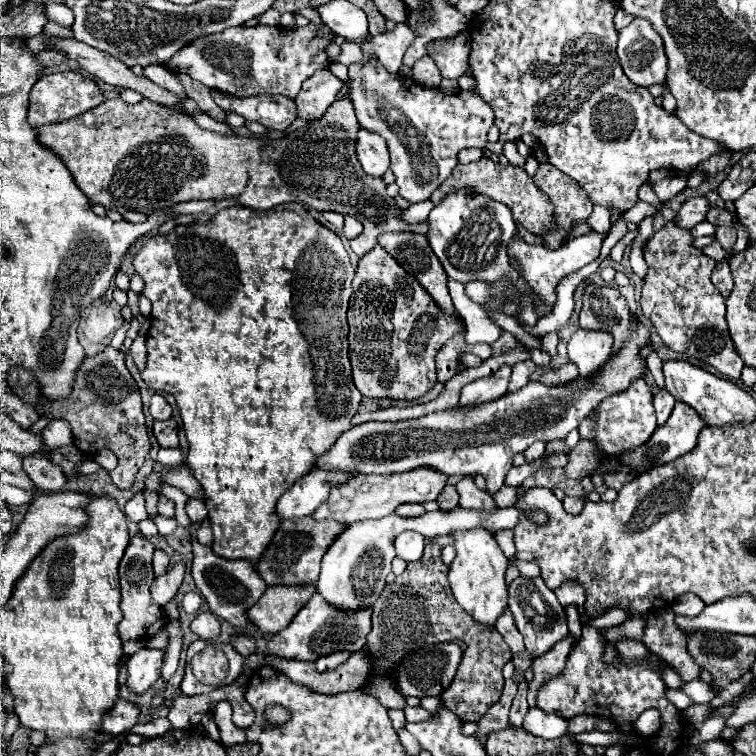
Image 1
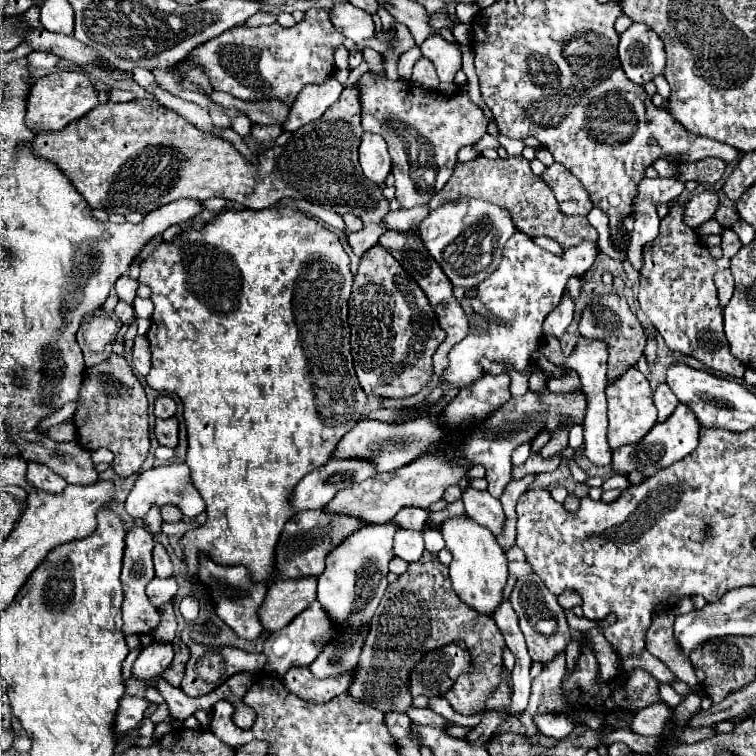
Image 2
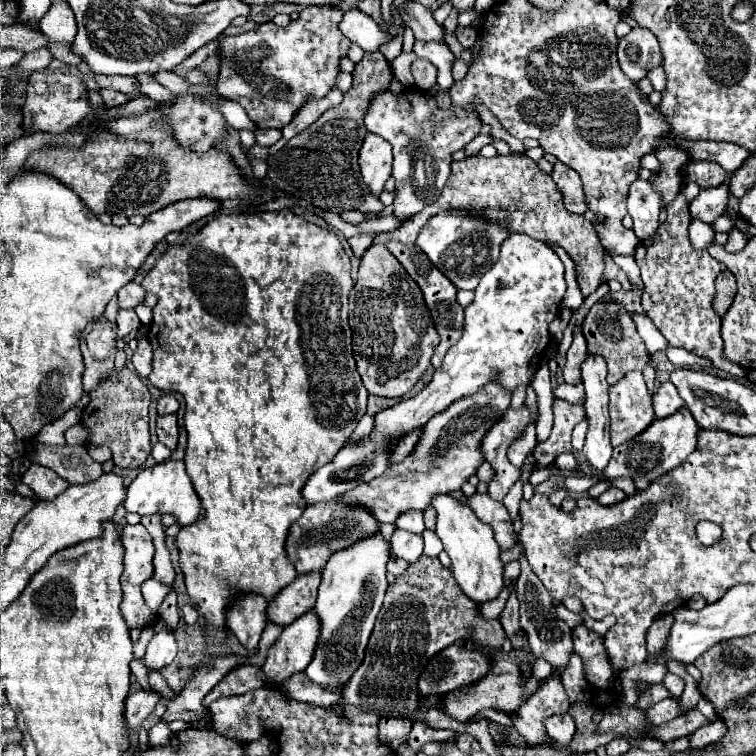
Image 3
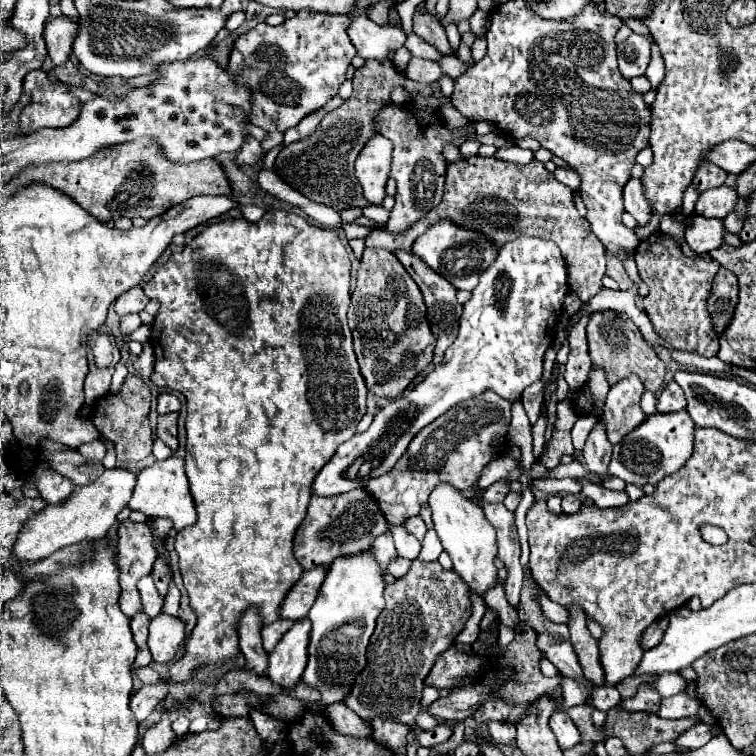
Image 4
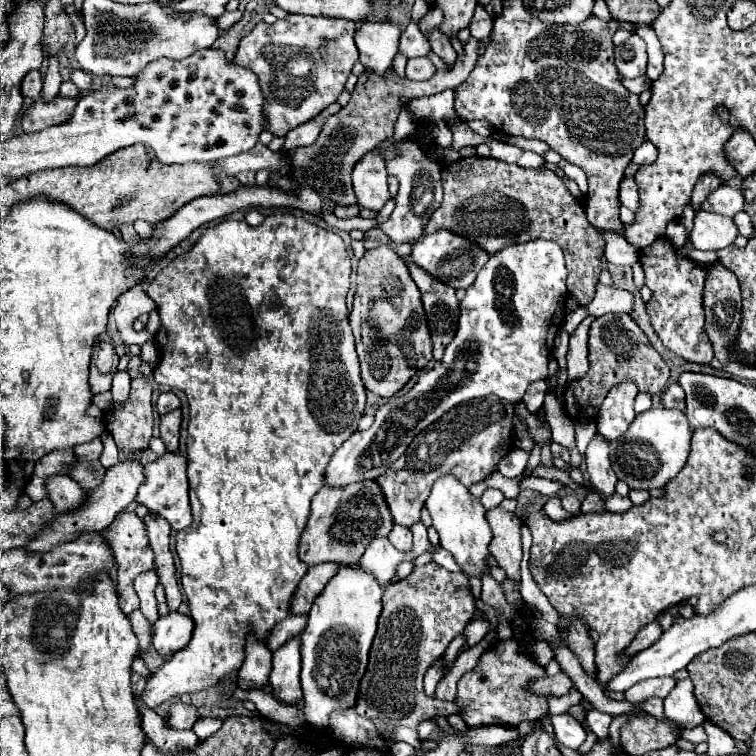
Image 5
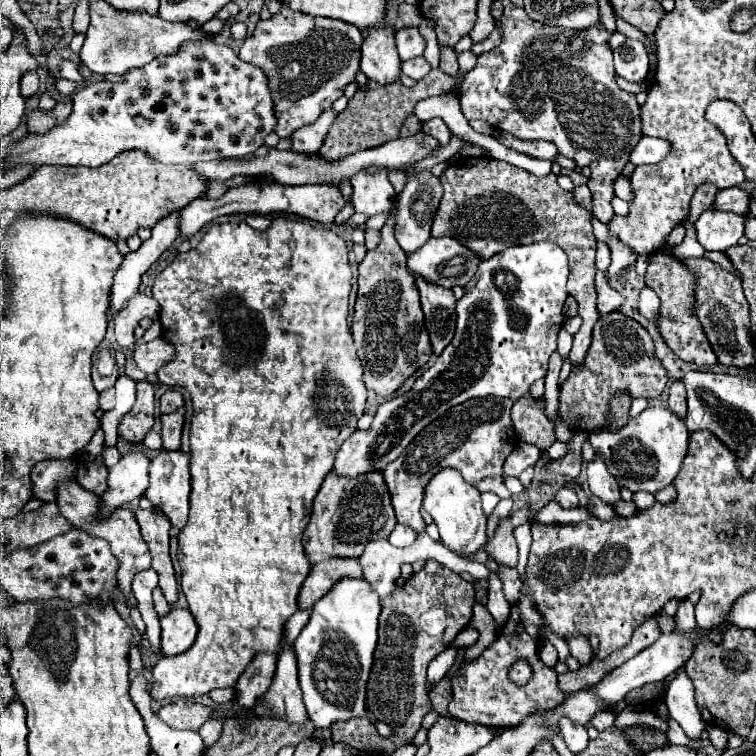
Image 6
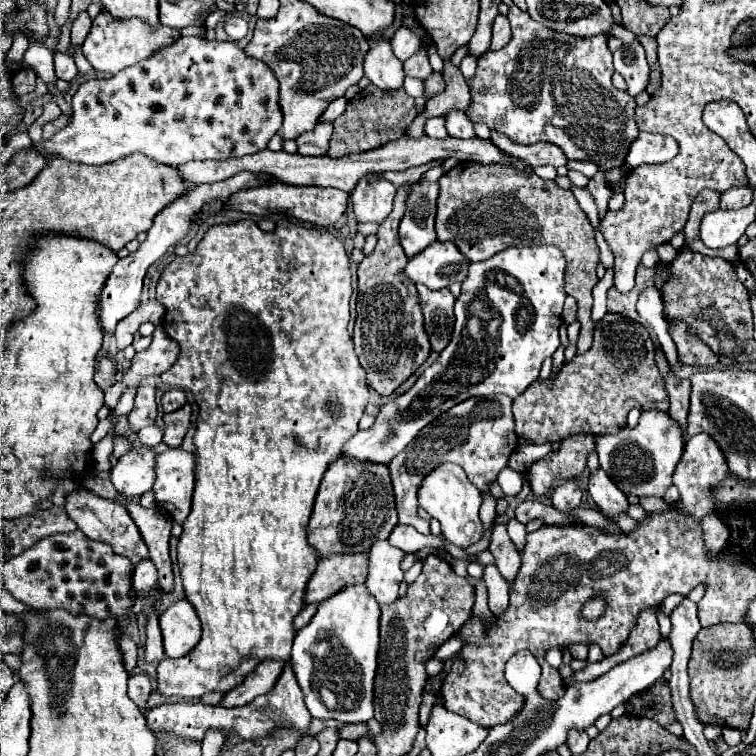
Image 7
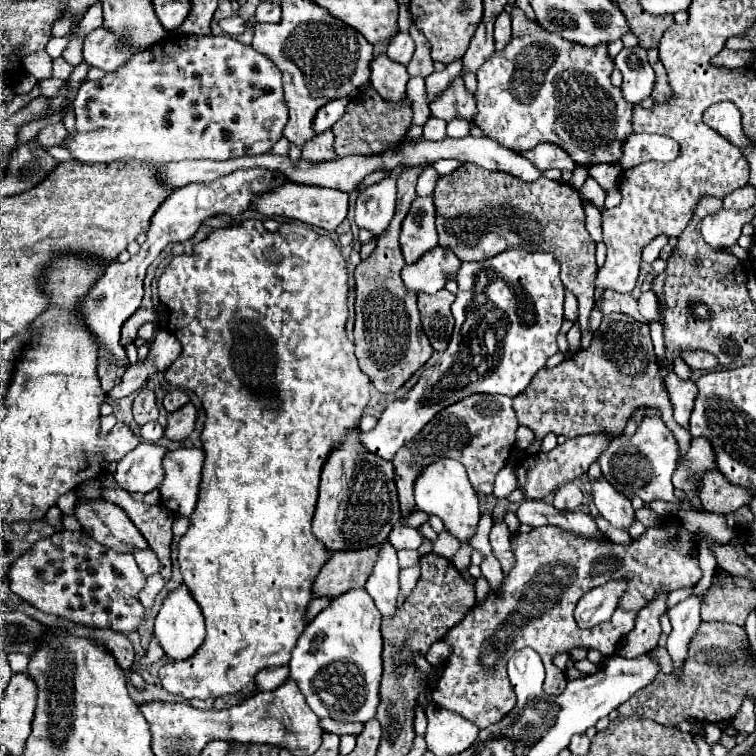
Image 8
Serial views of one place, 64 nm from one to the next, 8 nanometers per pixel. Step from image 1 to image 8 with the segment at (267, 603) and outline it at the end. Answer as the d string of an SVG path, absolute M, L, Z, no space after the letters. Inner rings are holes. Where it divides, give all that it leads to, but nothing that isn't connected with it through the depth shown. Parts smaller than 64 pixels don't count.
M374 546L364 550L346 550L330 554L312 584L314 598L336 598L350 588L364 586L370 576L370 568L374 564L376 554L378 548Z

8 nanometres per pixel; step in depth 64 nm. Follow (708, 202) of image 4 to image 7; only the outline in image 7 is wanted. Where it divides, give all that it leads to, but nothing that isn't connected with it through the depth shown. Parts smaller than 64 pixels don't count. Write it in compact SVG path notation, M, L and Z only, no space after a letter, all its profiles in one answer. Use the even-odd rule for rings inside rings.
M730 188L730 192L720 194L720 208L722 210L740 210L752 202L752 190L744 188Z

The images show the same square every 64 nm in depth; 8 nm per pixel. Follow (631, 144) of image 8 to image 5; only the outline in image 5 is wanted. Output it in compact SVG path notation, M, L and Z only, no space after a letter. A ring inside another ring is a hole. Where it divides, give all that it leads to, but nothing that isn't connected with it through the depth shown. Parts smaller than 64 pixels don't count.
M644 142L636 152L634 152L634 162L636 164L652 164L656 160L656 152L651 142Z

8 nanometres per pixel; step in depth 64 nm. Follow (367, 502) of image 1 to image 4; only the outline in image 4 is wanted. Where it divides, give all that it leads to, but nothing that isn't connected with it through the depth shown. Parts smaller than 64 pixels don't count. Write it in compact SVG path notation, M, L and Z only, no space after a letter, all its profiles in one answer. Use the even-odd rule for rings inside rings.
M486 390L478 398L460 402L452 406L446 414L422 428L408 450L396 462L396 466L364 484L366 492L374 496L378 508L382 510L388 524L402 524L402 520L416 516L420 508L428 502L430 492L438 484L450 484L456 490L472 488L478 482L482 468L494 460L494 454L504 448L504 442L498 446L492 444L492 438L504 438L510 424L510 402L500 398L496 392Z

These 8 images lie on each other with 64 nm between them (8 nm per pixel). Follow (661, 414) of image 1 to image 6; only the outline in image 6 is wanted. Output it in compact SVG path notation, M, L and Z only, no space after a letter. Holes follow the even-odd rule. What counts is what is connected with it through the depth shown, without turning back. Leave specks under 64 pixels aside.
M678 380L678 382L672 382L672 386L670 386L668 408L670 408L676 416L680 416L680 418L686 416L686 390L682 388L682 382L680 382L680 380Z

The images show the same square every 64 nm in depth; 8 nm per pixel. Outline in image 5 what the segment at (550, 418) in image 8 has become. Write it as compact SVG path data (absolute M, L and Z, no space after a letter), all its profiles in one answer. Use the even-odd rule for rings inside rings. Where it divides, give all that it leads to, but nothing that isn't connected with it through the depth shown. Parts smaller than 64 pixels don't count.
M630 314L598 316L590 324L588 348L590 348L590 372L582 380L568 384L564 392L564 408L568 410L572 420L592 418L594 412L600 408L602 400L606 398L606 392L610 392L610 388L620 384L622 380L634 380L640 392L648 392L648 394L664 392L670 370ZM572 400L574 400L574 406L572 406ZM524 402L518 404L516 412L526 420L528 430L530 430L534 442L538 442L538 444L546 444L546 442L550 440L550 428L548 428L548 424L542 424L542 422L538 420L536 414L530 414L530 412L526 410L526 406L524 406Z

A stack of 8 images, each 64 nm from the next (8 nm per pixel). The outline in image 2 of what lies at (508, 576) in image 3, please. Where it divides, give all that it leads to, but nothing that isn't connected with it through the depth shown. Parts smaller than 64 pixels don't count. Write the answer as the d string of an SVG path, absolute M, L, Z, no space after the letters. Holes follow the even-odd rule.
M512 561L508 563L508 572L517 577L534 573L532 567L527 561Z

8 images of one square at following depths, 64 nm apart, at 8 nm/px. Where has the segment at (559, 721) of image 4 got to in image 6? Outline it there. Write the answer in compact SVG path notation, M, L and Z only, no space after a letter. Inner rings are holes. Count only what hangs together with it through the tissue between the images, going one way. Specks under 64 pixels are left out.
M560 718L558 728L560 728L560 736L564 738L566 746L568 746L574 754L582 752L582 750L588 746L588 734L586 734L586 728L584 728L584 726L574 724L574 722L570 722L568 718Z

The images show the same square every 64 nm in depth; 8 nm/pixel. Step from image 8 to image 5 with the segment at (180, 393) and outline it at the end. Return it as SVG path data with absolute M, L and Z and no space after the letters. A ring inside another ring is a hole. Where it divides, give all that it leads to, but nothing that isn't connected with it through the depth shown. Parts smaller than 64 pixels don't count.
M164 392L164 394L160 394L160 398L156 402L156 408L158 408L160 414L168 414L168 412L180 408L180 400L174 392Z

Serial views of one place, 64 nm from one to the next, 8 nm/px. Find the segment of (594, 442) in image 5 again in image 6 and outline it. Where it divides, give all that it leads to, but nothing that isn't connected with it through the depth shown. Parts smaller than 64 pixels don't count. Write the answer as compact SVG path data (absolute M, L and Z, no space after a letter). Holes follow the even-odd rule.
M596 454L590 462L588 462L588 484L590 484L590 492L594 496L598 496L600 500L614 504L620 500L620 490L618 490L618 482L616 478L608 472L606 462L600 454Z

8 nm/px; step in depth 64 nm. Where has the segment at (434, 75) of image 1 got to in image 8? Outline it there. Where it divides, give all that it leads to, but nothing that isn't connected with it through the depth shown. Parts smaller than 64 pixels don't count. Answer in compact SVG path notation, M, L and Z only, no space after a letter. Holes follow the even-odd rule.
M414 24L410 26L410 36L416 42L416 52L414 52L412 60L408 62L406 70L408 70L410 76L422 76L422 78L426 78L426 76L430 76L434 72L432 58L430 58L430 44L424 38L424 34L418 28L414 28Z

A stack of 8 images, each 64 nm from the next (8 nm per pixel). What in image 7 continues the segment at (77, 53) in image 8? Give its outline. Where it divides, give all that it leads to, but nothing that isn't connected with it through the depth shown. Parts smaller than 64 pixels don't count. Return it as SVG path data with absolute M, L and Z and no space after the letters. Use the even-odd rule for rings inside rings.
M80 12L78 18L72 22L72 44L70 44L70 54L74 52L74 46L76 46L76 44L82 44L82 42L84 42L84 38L86 38L90 26L92 26L90 14L88 14L88 12Z

